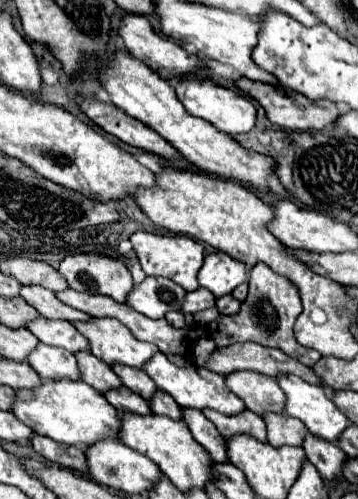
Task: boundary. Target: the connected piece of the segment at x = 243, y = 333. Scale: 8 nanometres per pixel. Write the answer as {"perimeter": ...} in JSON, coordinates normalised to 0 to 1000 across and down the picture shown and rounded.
{"perimeter":[[[723,527],[701,539],[696,591],[690,591],[684,607],[673,611],[673,627],[645,631],[645,635],[617,631],[606,643],[595,643],[584,651],[578,671],[606,687],[606,695],[634,695],[662,683],[712,683],[712,687],[729,687],[746,695],[774,695],[774,699],[796,703],[807,715],[841,723],[846,731],[874,735],[897,719],[897,711],[874,699],[835,691],[818,671],[818,647],[835,627],[841,627],[841,603],[835,603],[830,575],[807,559],[763,547],[746,531]]]}

